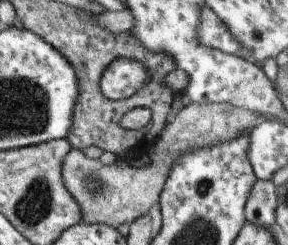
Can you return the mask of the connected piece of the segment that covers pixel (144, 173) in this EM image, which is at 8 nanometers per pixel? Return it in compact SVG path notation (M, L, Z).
M189 101L167 120L149 148L150 155L144 165L135 168L113 163L107 166L86 157L82 150L72 148L61 163L61 182L78 202L82 223L103 223L117 229L121 223L129 224L147 213L150 206L157 202L167 175L181 154L234 140L241 132L252 131L264 121L263 117L258 112L244 111L222 102L197 104Z

